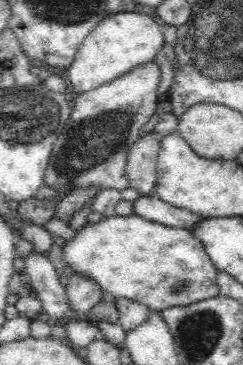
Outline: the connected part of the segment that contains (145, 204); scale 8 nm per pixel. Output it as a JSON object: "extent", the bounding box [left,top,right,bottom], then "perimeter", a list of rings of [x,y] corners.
{"extent":[132,194,205,231],"perimeter":[[[141,194],[139,198],[132,202],[134,213],[139,217],[169,227],[191,231],[193,226],[196,226],[199,221],[205,218],[197,213],[191,213],[187,209],[179,209],[174,205],[169,205],[156,195]]]}

